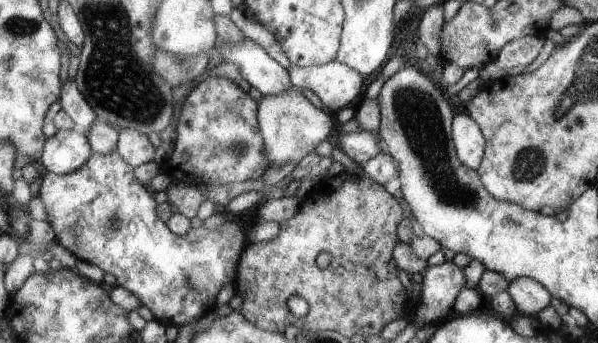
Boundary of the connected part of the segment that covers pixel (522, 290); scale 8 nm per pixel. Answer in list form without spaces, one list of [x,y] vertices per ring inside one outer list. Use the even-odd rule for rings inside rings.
[[[522,277],[509,283],[507,292],[517,304],[519,315],[534,318],[551,303],[551,294],[541,282]]]

